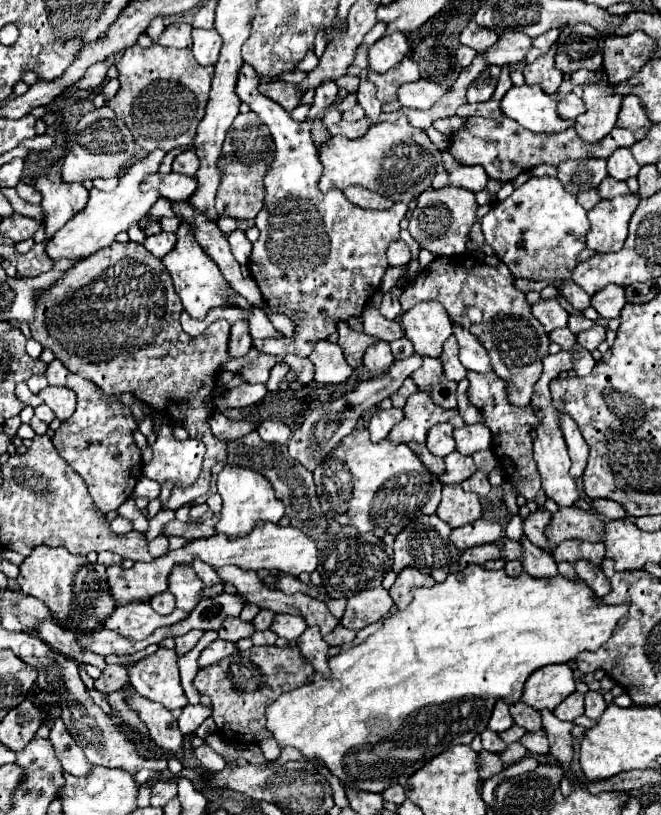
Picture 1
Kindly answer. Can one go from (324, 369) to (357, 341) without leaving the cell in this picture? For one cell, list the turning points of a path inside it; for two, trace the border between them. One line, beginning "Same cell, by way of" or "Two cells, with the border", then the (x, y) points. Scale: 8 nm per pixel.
Two cells, with the border (338, 343), (341, 347), (341, 350), (343, 351), (343, 354), (345, 355), (346, 361), (351, 365), (351, 368), (354, 371)

